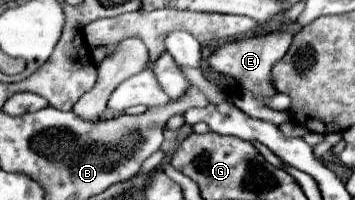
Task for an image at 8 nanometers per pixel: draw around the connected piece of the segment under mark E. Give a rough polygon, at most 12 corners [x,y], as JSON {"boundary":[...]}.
{"boundary":[[292,32],[234,40],[208,66],[236,78],[262,106]]}

